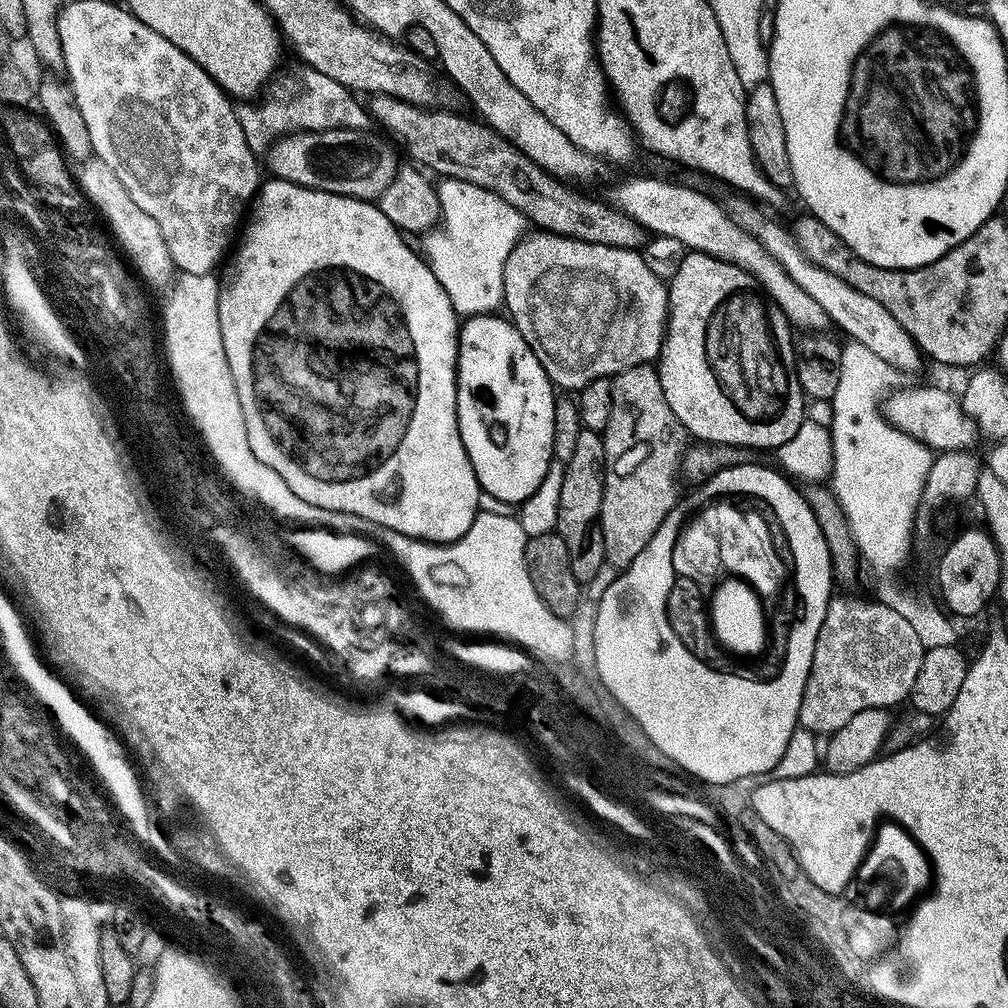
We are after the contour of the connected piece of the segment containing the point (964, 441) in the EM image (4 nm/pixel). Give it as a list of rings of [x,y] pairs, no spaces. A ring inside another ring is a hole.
[[[897,387],[882,400],[884,418],[893,428],[902,430],[910,438],[940,454],[955,453],[952,452],[955,448],[968,448],[978,440],[976,423],[965,414],[955,391],[952,393],[944,388],[904,387]]]

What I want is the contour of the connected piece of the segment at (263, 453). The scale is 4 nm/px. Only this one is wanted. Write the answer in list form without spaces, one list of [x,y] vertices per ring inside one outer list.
[[[265,179],[243,225],[239,237],[240,249],[228,272],[228,281],[225,279],[220,289],[218,314],[222,346],[226,350],[226,362],[238,390],[238,402],[242,402],[246,434],[250,450],[254,450],[254,458],[270,466],[274,474],[279,474],[282,482],[286,482],[286,486],[290,486],[290,490],[294,490],[302,502],[322,506],[322,510],[342,510],[346,514],[358,514],[358,518],[370,518],[370,522],[378,522],[378,526],[386,526],[415,540],[427,540],[430,544],[453,544],[466,534],[466,530],[470,530],[482,508],[482,489],[464,449],[456,421],[458,313],[453,310],[450,298],[446,290],[442,290],[438,278],[434,278],[428,261],[419,251],[402,242],[400,231],[375,203],[303,188],[285,180]]]

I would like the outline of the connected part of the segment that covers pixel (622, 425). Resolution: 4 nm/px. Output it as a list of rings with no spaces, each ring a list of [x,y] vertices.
[[[639,364],[633,368],[627,368],[619,372],[617,376],[611,377],[612,381],[612,405],[610,406],[610,422],[606,422],[603,430],[604,438],[604,489],[602,490],[602,510],[600,511],[600,525],[602,526],[602,542],[604,543],[604,559],[613,564],[619,570],[627,568],[630,562],[634,562],[634,558],[638,558],[638,554],[642,554],[642,550],[646,550],[646,546],[650,542],[650,538],[654,538],[654,534],[658,534],[658,526],[662,526],[662,522],[670,514],[670,510],[677,507],[676,500],[676,476],[681,475],[682,461],[686,449],[689,447],[690,440],[686,435],[684,428],[678,422],[678,418],[674,414],[674,410],[670,410],[670,402],[666,402],[666,394],[662,394],[662,382],[660,381],[659,371],[649,364]]]

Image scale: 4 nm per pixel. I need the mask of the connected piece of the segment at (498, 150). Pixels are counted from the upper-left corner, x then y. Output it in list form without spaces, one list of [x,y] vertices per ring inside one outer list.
[[[375,93],[369,100],[371,119],[390,128],[400,138],[413,163],[430,168],[439,177],[470,182],[498,194],[541,231],[632,251],[643,249],[652,239],[640,223],[601,199],[592,200],[570,189],[573,187],[543,171],[528,155],[481,121],[408,103],[392,95]]]

